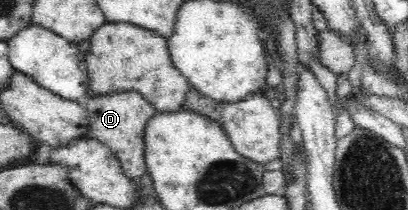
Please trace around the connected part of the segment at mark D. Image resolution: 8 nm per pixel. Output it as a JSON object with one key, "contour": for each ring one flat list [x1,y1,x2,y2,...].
{"contour":[[124,92,119,95,97,97,87,100,87,111,90,129,87,137,94,138,106,146,122,165,122,174,126,178,136,181,147,174,145,163,145,129,153,119,156,110,136,92]]}

